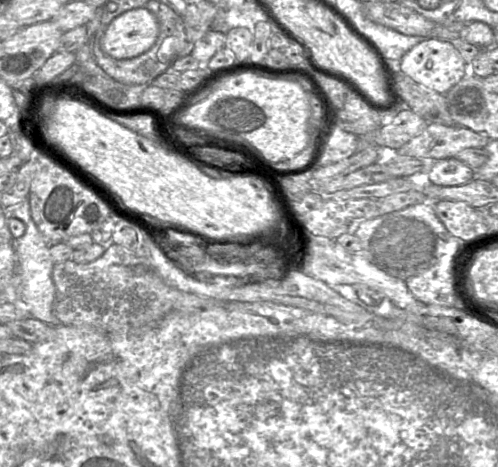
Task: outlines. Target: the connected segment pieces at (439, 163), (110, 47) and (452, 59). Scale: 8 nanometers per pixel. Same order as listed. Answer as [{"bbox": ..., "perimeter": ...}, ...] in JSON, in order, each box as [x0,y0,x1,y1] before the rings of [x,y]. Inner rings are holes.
[{"bbox":[427,157,475,186],"perimeter":[[[455,157],[437,160],[427,173],[429,183],[441,186],[458,186],[474,178],[475,170]]]},{"bbox":[101,8,158,59],"perimeter":[[[144,8],[128,10],[117,16],[101,39],[105,54],[115,59],[130,59],[148,51],[158,36],[158,22]]]},{"bbox":[400,37,469,93],"perimeter":[[[428,37],[407,51],[400,61],[401,71],[424,87],[445,93],[469,73],[469,66],[450,40]]]}]

